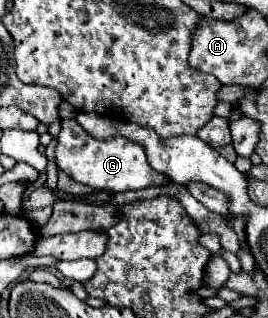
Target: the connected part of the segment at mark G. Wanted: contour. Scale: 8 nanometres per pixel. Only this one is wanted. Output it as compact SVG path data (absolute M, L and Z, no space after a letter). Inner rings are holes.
M76 119L62 121L62 131L58 135L56 145L56 163L60 171L68 173L74 181L84 183L94 189L106 189L106 191L130 191L130 189L144 189L150 185L160 185L162 181L168 181L162 173L156 173L148 161L146 153L140 145L136 145L130 139L110 139L110 141L98 141L92 139L78 123Z

